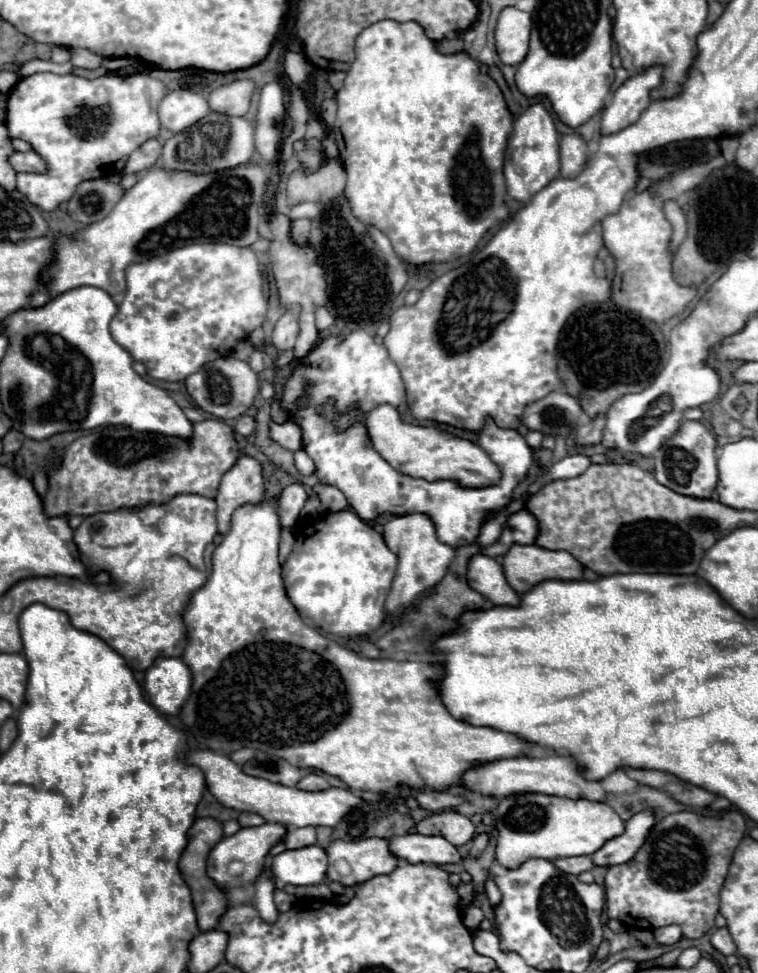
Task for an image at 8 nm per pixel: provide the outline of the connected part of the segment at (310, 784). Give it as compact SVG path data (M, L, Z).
M306 774L298 784L296 784L300 790L326 790L330 788L330 784L320 776L320 774Z

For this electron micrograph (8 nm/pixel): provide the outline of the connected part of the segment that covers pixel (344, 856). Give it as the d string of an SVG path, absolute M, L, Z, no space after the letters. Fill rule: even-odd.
M366 838L356 842L336 840L326 852L330 862L328 878L344 886L356 886L378 874L390 874L400 864L400 858L392 854L386 838ZM340 862L342 866L350 866L350 874L340 876Z

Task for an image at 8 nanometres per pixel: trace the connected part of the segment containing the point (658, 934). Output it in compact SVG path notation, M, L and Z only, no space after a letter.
M662 926L662 928L652 930L652 934L654 934L654 942L668 944L668 946L676 944L682 938L682 930L678 926Z

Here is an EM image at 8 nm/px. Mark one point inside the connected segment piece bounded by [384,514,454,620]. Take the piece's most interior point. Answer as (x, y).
(422, 559)

